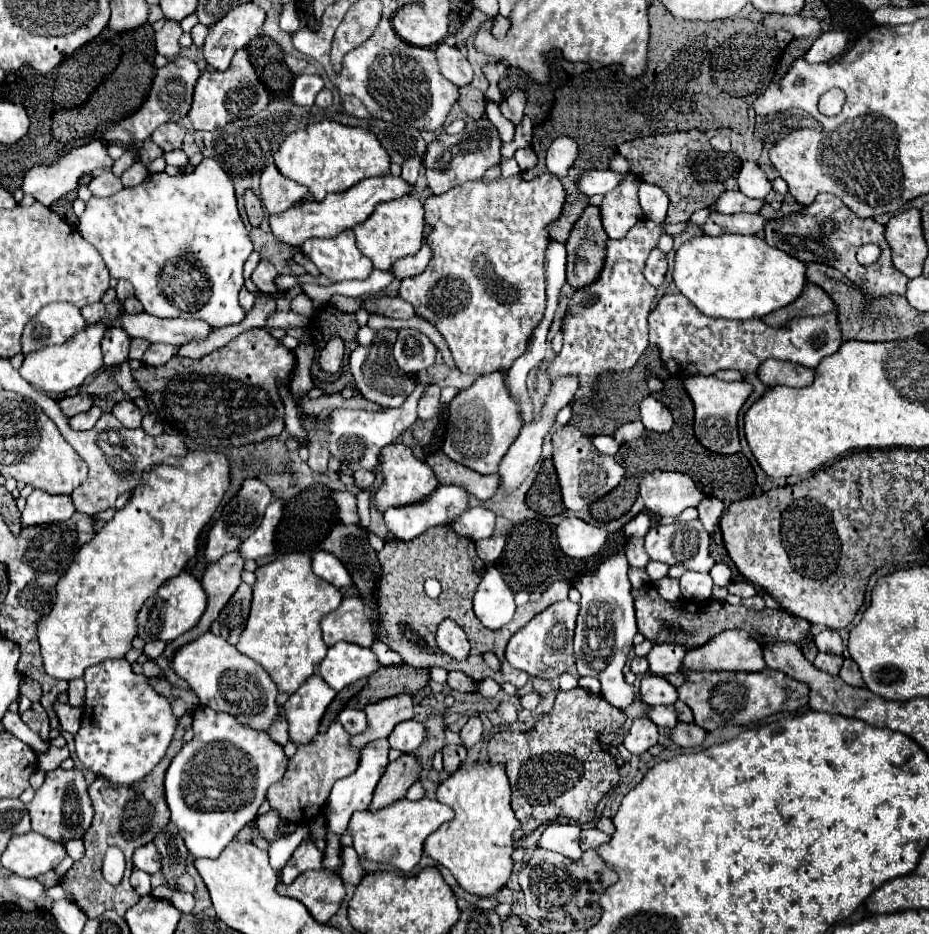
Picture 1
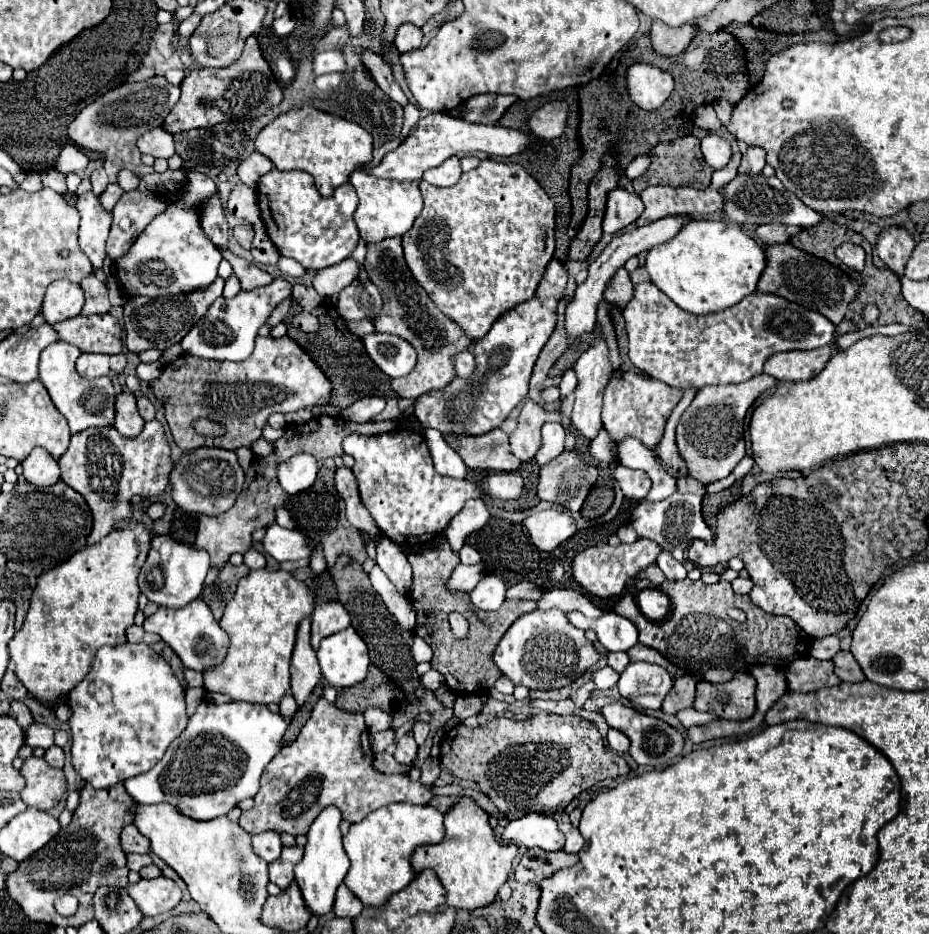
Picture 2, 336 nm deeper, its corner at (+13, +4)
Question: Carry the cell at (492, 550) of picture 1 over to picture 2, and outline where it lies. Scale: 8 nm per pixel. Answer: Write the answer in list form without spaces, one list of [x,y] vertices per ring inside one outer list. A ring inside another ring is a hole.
[[[465,545],[465,547],[461,549],[459,557],[461,557],[461,563],[469,563],[469,565],[481,563],[481,557],[479,557],[479,553],[477,553],[473,547],[469,547],[469,545]]]

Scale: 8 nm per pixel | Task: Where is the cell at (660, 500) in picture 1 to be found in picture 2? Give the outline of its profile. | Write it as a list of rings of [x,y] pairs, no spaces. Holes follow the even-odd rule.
[[[617,465],[613,475],[615,475],[615,479],[617,479],[617,483],[619,483],[625,497],[629,497],[629,499],[647,497],[649,489],[651,489],[651,479],[645,471],[637,471],[637,469]]]

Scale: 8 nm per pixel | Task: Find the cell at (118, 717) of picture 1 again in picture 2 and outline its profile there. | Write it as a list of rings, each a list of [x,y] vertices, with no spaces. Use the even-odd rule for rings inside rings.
[[[145,643],[101,647],[89,675],[71,691],[71,757],[75,771],[95,789],[107,789],[155,767],[169,743],[187,727],[185,691],[169,663]]]

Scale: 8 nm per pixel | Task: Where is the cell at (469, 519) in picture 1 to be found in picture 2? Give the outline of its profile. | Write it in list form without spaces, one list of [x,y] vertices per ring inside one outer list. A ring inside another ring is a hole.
[[[469,499],[465,507],[451,519],[449,527],[445,529],[447,541],[455,553],[463,547],[463,541],[469,533],[479,531],[489,521],[489,509],[483,499]]]

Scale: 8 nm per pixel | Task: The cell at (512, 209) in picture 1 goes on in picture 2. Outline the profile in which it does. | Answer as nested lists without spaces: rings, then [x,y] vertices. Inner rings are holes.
[[[485,159],[481,161],[475,169],[471,169],[469,173],[463,173],[463,177],[453,185],[453,187],[433,187],[425,181],[421,181],[421,193],[425,199],[425,207],[421,211],[421,215],[417,217],[415,225],[409,229],[409,233],[403,235],[403,251],[405,251],[405,261],[411,269],[411,273],[415,275],[415,279],[421,283],[421,287],[431,295],[431,299],[435,301],[435,305],[447,315],[451,317],[455,323],[459,323],[463,327],[463,331],[471,337],[471,339],[481,339],[487,335],[487,331],[491,329],[491,325],[509,309],[513,309],[515,305],[529,301],[545,273],[547,263],[553,259],[553,251],[555,251],[555,205],[549,199],[549,195],[543,191],[543,187],[517,163],[501,163],[501,161],[493,161],[493,159]]]

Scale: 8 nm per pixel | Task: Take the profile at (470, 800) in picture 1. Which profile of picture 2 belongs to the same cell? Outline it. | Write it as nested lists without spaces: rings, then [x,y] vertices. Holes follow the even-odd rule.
[[[461,797],[445,815],[445,839],[437,845],[419,847],[411,857],[411,865],[415,873],[433,869],[447,889],[447,903],[455,909],[473,911],[497,899],[497,891],[507,881],[517,853],[516,845],[497,843],[489,825],[489,815],[477,807],[473,799]]]

